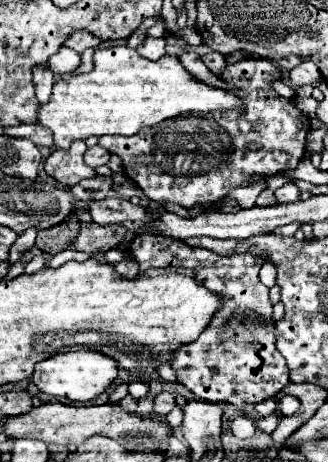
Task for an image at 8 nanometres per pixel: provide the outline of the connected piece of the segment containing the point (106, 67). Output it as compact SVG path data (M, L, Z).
M111 47L97 49L93 63L95 67L91 73L55 81L51 101L39 107L37 121L53 131L55 147L59 149L69 149L75 139L87 139L89 135L135 135L143 127L189 111L245 111L241 97L195 79L181 65L177 55L151 61L141 57L135 49Z

